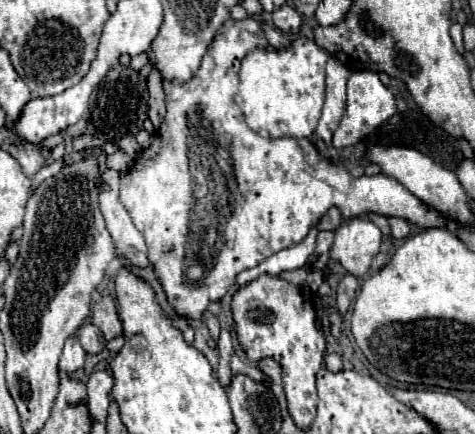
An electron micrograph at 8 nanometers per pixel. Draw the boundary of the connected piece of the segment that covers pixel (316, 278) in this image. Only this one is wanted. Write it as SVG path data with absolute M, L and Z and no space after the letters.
M362 219L344 221L336 231L334 245L330 251L320 255L312 266L307 278L308 287L313 293L317 292L323 282L321 270L329 259L338 261L344 269L362 279L362 275L366 275L370 269L372 259L378 255L380 243L382 243L382 233L372 221L362 221Z

